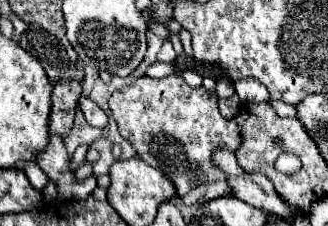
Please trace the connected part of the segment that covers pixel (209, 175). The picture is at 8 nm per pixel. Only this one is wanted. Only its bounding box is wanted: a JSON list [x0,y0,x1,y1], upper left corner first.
[109,75,239,199]

